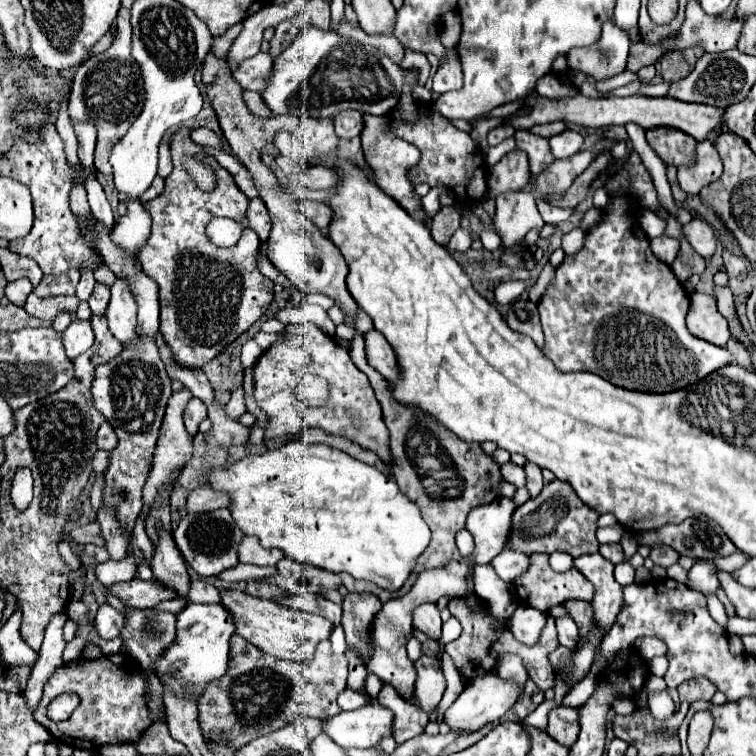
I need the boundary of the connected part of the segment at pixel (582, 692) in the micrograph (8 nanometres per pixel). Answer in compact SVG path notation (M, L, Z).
M588 673L562 701L562 705L566 707L580 707L580 703L584 703L584 699L588 699L588 695L592 695L592 687L596 687L596 683L592 683L592 673Z

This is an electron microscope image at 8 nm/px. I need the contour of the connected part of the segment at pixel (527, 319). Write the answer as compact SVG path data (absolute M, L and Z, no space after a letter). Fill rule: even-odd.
M514 301L508 315L506 315L506 323L510 325L510 329L524 333L528 337L532 337L532 341L542 347L544 345L544 333L540 327L540 317L538 317L538 307L532 301Z

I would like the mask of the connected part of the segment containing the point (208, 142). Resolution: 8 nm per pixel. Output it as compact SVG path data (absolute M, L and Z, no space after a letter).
M200 127L193 129L190 137L196 144L222 149L219 136L208 128Z

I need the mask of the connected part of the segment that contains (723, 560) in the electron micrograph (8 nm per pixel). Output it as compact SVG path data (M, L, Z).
M736 551L734 555L730 555L730 557L716 557L714 561L710 560L702 560L697 559L697 561L705 561L710 562L712 565L716 565L720 571L726 571L726 573L732 573L732 571L736 571L736 569L740 569L746 561L748 561L748 555L746 553L742 553L742 551Z

